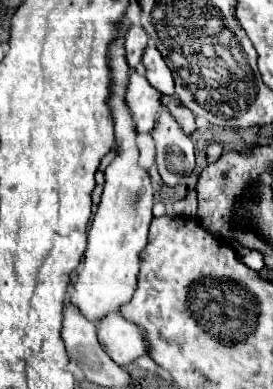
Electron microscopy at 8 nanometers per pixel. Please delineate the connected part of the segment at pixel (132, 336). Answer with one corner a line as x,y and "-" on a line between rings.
110,314
98,322
98,340
108,356
120,366
132,366
140,356
148,354
148,340
140,326
122,314

